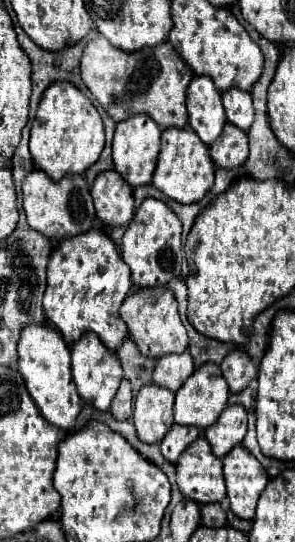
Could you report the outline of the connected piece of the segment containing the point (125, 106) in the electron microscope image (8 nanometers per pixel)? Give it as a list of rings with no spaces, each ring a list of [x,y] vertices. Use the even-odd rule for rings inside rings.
[[[98,36],[84,48],[80,76],[98,104],[116,122],[122,122],[136,114],[146,114],[162,130],[184,128],[188,124],[186,88],[192,82],[194,74],[192,70],[188,70],[188,64],[184,64],[184,60],[172,50],[170,42],[126,54],[122,50],[116,50],[104,36]]]

